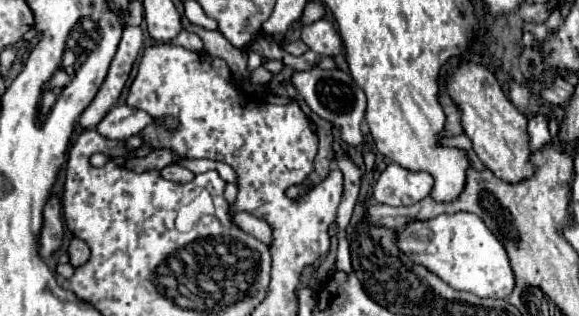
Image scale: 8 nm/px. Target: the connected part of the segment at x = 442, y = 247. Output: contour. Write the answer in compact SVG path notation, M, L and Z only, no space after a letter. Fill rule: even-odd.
M474 213L440 215L440 217L430 219L430 221L408 223L406 229L398 233L398 245L416 263L420 263L426 269L434 271L440 279L450 283L450 287L454 287L454 289L462 289L462 291L474 293L478 297L490 297L490 299L506 299L514 289L514 271L510 267L510 259L508 259L508 253L506 253L504 245L486 227L486 223Z

